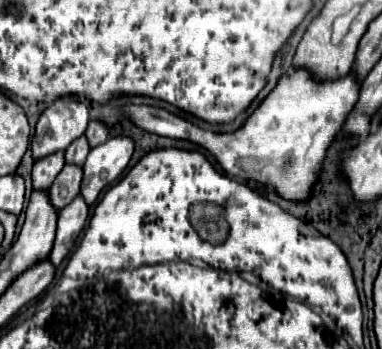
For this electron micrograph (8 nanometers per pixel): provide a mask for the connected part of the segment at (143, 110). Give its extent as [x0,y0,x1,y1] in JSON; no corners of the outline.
[124,70,360,202]

